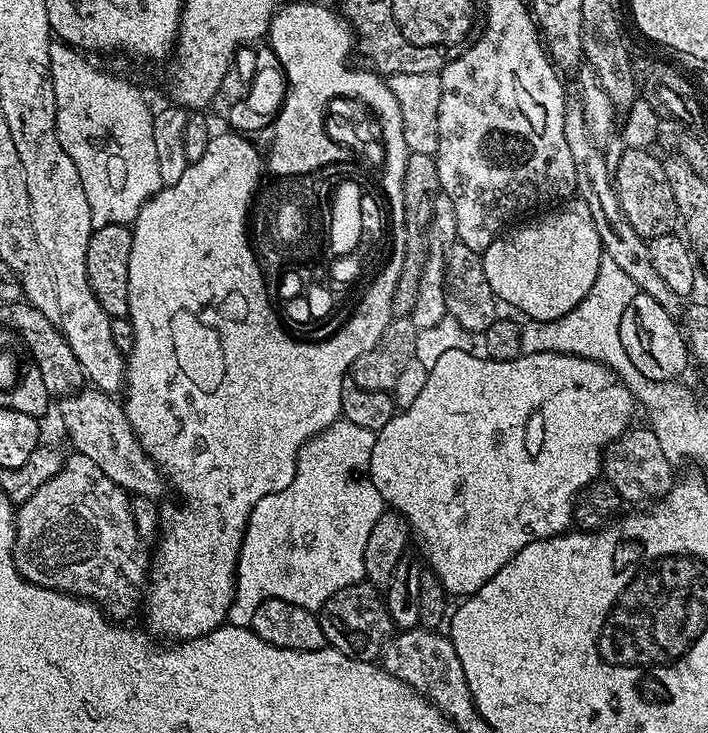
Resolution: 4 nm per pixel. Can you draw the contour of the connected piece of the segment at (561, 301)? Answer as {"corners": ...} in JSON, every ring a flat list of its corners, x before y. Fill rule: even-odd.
{"corners":[[583,202,560,206,557,212,548,212,537,218,533,224,520,224,501,231,496,240,482,254,486,282,501,305,509,304,522,315,533,320,557,320,570,312,590,292,590,286,597,277,602,259,602,249,598,238,598,226,590,214,590,206]]}

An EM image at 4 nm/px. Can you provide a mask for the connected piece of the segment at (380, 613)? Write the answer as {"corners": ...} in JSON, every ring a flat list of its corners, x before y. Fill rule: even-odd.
{"corners":[[367,582,351,584,346,586,346,590,338,590,334,598,321,606,318,615,325,641,355,660,379,661,384,647,394,635,387,599,382,595,381,589]]}

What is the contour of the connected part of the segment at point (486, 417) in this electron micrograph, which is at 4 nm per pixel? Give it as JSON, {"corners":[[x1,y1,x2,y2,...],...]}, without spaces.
{"corners":[[448,348,436,361,431,361,426,387,418,393,418,399,410,407,399,409,390,418,390,422,386,422,386,426,382,426,382,430,376,433,368,471,368,477,374,482,378,494,382,494,385,505,391,511,404,516,415,543,417,540,424,551,423,559,426,564,428,559,427,567,456,598,467,598,483,584,490,582,490,578,494,578,494,574,498,574,498,570,502,570,502,566,506,566,506,562,510,562,510,558,514,558,518,550,522,550,522,546,559,536,573,527,576,501,580,493,601,475,604,449,623,432,628,431,633,423,632,415,638,412,631,389,609,368,596,364,593,360,557,352,521,354,510,362,498,362,477,356,464,348]]}

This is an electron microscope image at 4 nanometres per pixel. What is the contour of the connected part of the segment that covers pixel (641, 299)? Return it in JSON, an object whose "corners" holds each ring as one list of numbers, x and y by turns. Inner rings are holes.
{"corners":[[637,291,634,298,630,298,630,306,626,306,620,323,622,346,626,346,626,354,634,366,648,380,671,380,679,377,690,365,688,342,677,317,666,311,650,294]]}

